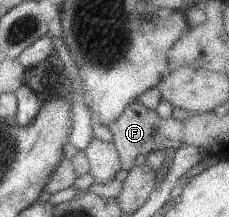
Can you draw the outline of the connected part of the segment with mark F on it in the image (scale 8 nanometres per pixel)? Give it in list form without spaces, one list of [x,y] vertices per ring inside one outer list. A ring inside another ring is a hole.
[[[133,101],[130,105],[127,105],[119,118],[106,126],[113,136],[111,143],[116,150],[121,169],[129,171],[137,157],[147,157],[149,153],[155,153],[157,149],[167,149],[167,145],[157,144],[155,140],[156,128],[159,126],[159,129],[161,129],[163,120],[153,110],[149,111],[143,105],[140,105],[138,101]]]

